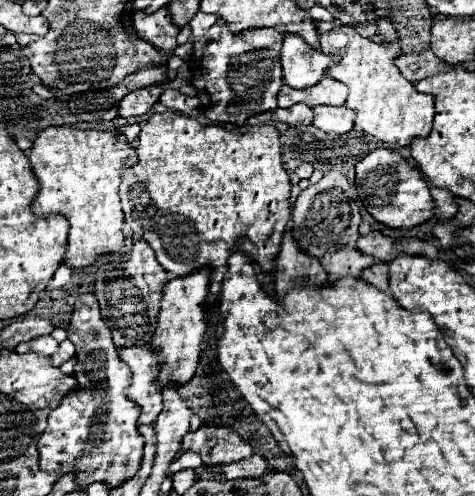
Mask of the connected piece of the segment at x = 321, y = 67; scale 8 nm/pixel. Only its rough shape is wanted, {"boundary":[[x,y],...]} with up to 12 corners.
{"boundary":[[285,36],[283,82],[305,90],[321,82],[339,56]]}

